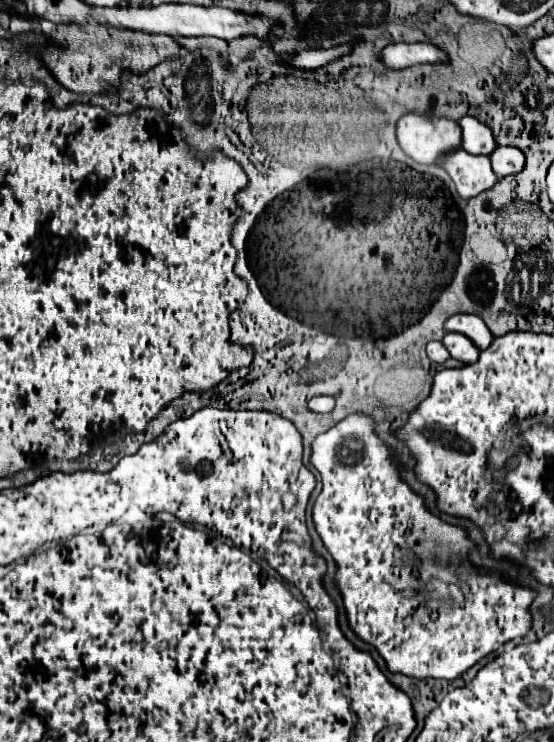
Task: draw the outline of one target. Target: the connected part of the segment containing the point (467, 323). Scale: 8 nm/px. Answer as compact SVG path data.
M454 315L446 321L446 331L456 331L466 335L468 339L472 339L472 343L484 351L490 347L494 335L490 333L490 329L486 327L486 323L478 317L478 315Z

